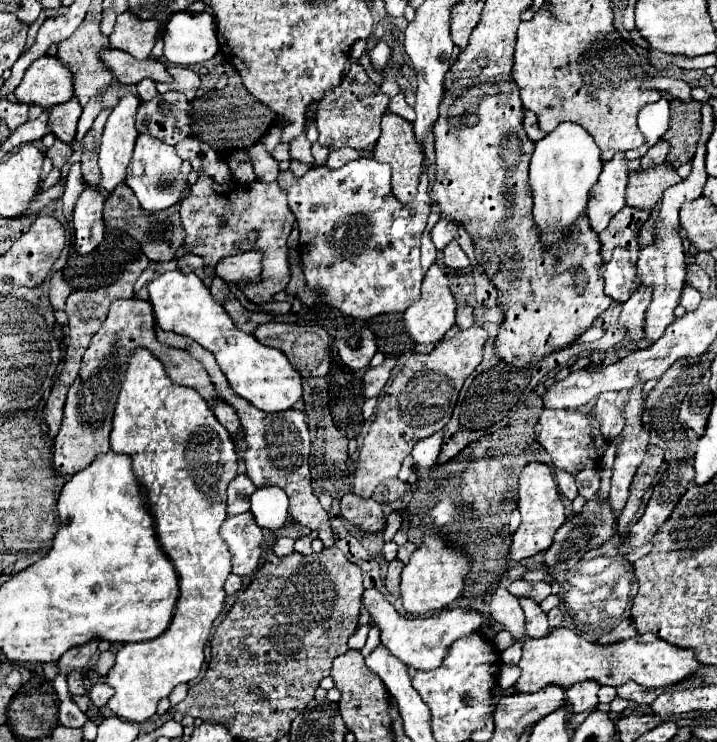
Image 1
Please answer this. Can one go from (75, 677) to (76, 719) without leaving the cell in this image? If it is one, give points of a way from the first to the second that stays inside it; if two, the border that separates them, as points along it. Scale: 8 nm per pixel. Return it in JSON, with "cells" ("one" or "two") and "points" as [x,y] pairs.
{"cells":"two","points":[[67,677],[67,687],[70,691],[71,696]]}

